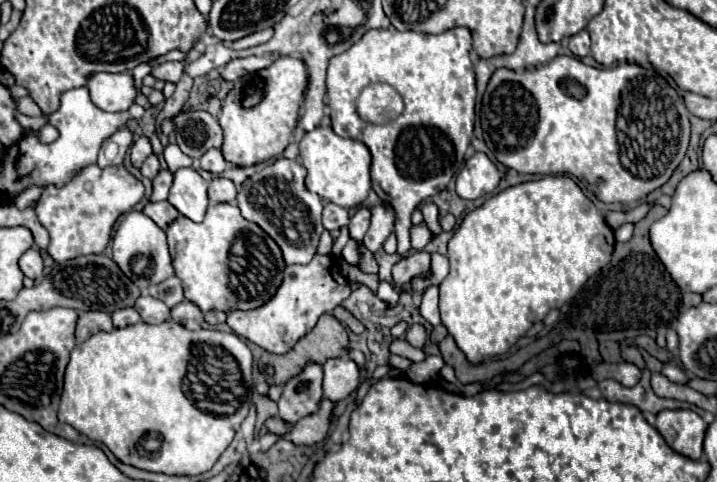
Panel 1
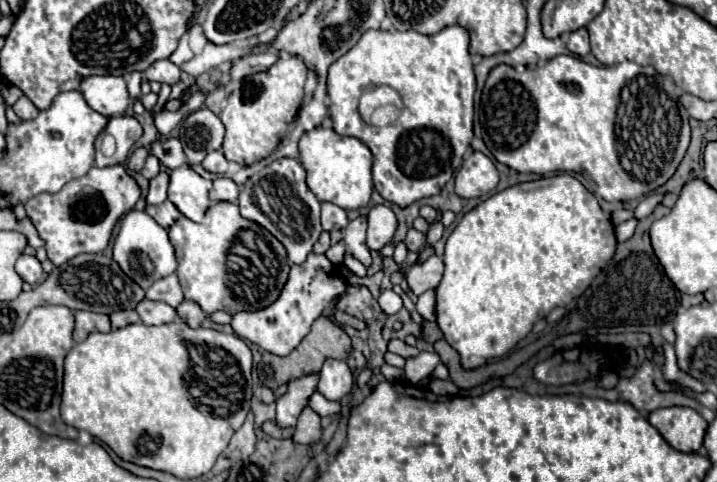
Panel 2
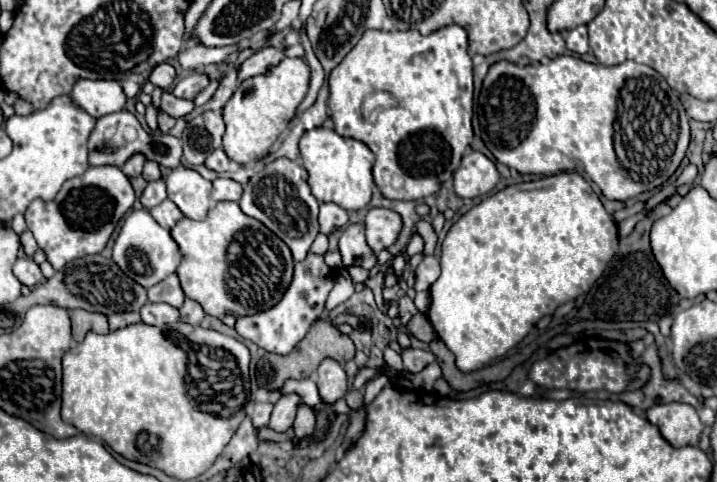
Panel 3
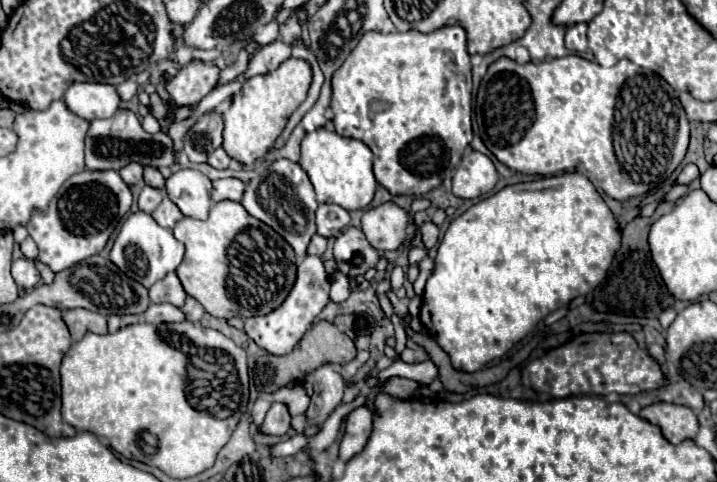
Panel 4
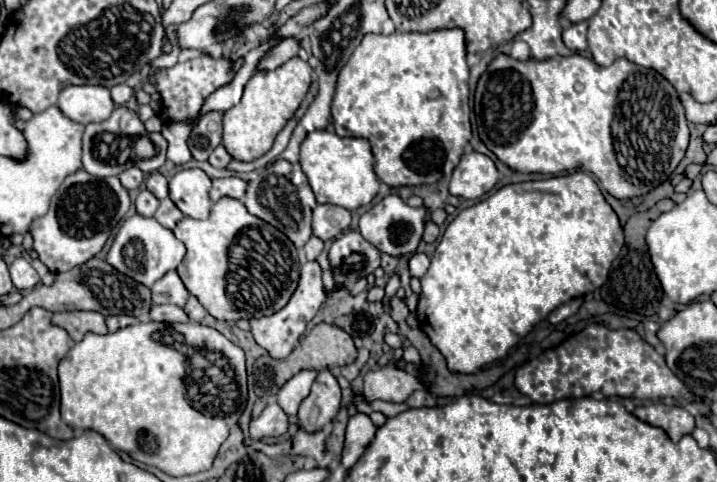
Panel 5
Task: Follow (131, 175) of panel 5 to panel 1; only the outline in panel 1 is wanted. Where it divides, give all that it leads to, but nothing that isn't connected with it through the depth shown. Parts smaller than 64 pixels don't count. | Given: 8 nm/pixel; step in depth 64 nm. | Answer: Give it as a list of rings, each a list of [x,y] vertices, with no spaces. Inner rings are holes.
[[[140,136],[138,140],[134,140],[132,148],[130,148],[130,158],[132,158],[132,164],[136,168],[142,166],[142,162],[152,154],[152,146],[150,146],[150,140],[146,136]]]

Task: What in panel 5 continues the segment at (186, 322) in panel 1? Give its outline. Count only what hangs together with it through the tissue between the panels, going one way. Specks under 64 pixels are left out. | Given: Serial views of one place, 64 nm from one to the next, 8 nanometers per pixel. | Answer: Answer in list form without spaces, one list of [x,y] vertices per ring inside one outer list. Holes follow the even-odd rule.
[[[194,296],[188,298],[188,302],[186,302],[186,306],[184,306],[184,312],[188,314],[188,318],[190,318],[192,322],[202,322],[202,318],[206,316],[204,306],[202,306]]]

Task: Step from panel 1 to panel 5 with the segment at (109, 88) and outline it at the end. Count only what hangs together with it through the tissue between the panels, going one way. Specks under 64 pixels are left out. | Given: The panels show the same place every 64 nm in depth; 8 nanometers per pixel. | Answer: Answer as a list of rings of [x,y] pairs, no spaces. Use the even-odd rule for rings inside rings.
[[[66,86],[58,98],[60,110],[80,122],[102,122],[116,108],[106,86]]]

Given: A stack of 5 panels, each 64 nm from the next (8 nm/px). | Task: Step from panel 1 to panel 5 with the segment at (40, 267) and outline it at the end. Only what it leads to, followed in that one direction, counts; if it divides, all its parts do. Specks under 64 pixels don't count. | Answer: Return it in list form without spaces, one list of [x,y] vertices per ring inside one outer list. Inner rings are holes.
[[[16,258],[12,264],[10,264],[10,276],[12,276],[12,282],[18,290],[32,290],[38,282],[40,282],[40,276],[38,272],[32,268],[32,264],[24,258]]]

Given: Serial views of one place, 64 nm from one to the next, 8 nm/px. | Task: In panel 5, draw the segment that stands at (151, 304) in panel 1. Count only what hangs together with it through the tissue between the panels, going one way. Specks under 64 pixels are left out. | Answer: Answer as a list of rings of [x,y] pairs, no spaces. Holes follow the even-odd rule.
[[[154,304],[150,308],[150,320],[154,320],[154,322],[188,322],[188,316],[180,306]]]

